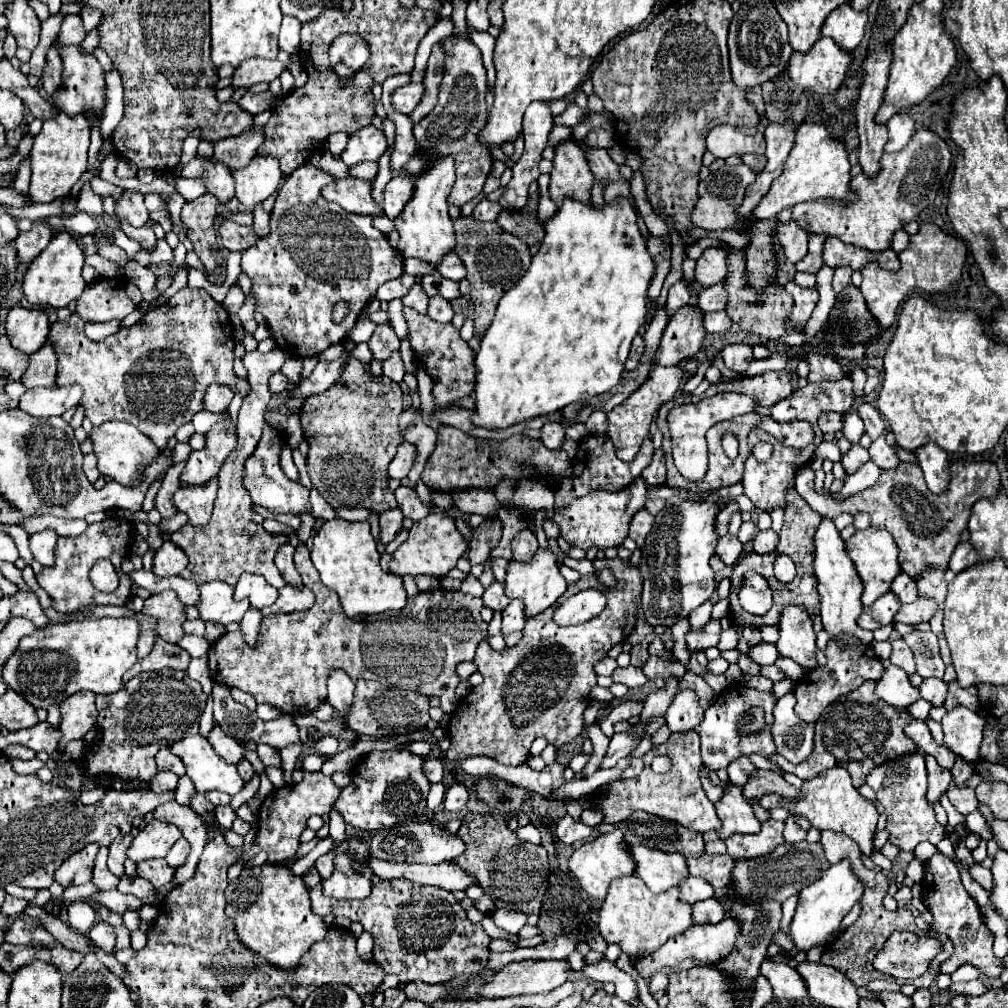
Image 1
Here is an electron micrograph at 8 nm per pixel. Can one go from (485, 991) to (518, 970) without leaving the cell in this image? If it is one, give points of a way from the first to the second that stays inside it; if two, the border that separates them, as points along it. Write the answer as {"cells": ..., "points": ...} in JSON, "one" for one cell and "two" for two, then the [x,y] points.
{"cells":"one","points":[[504,986]]}

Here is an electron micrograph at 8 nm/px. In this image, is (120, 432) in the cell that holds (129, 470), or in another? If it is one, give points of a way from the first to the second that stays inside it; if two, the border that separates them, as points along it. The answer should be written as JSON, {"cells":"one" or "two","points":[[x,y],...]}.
{"cells":"one","points":[[127,448]]}

